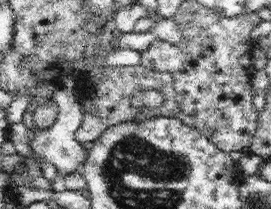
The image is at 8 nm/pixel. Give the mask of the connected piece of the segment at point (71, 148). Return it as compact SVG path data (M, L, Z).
M72 74L63 76L54 85L56 88L52 98L56 99L56 103L60 105L60 114L58 114L56 122L45 129L29 130L25 139L34 156L46 160L48 164L53 164L58 169L58 172L66 176L75 172L77 166L80 166L84 162L84 158L86 158L87 148L76 139L76 132L82 126L82 108L78 103L80 87L78 87L76 75Z

